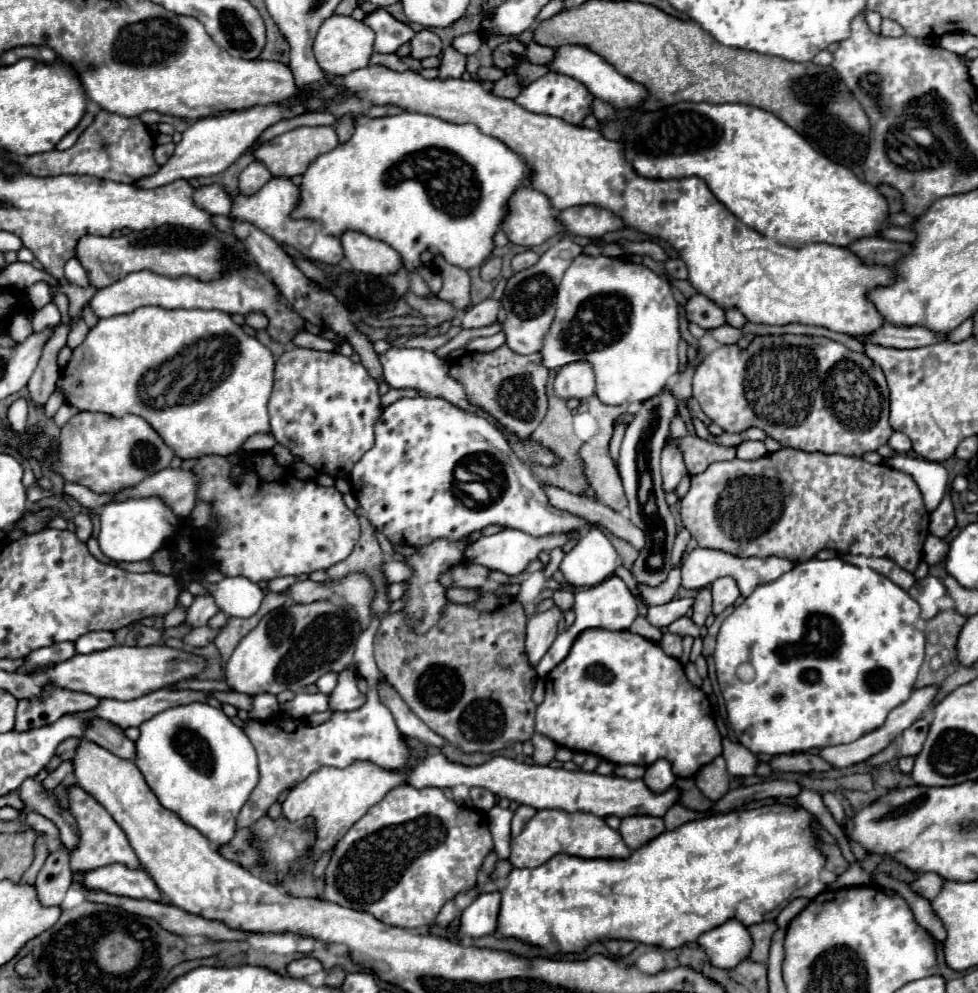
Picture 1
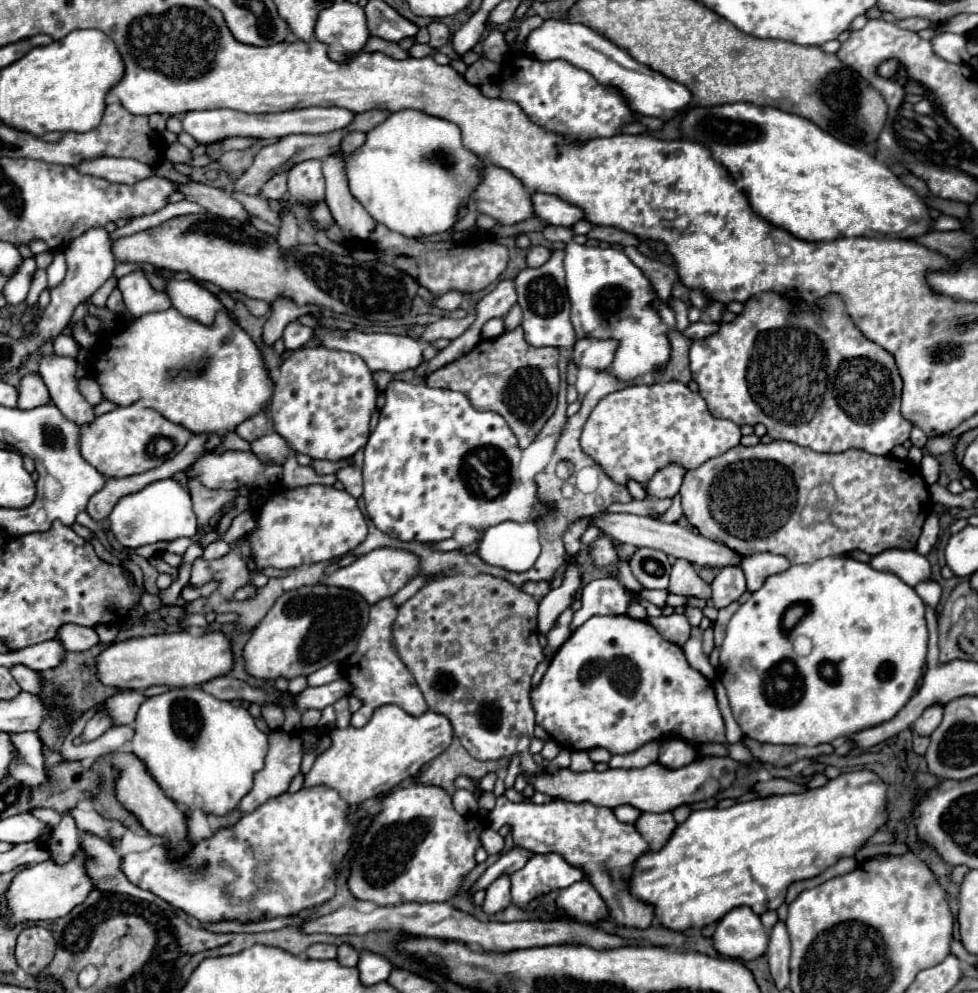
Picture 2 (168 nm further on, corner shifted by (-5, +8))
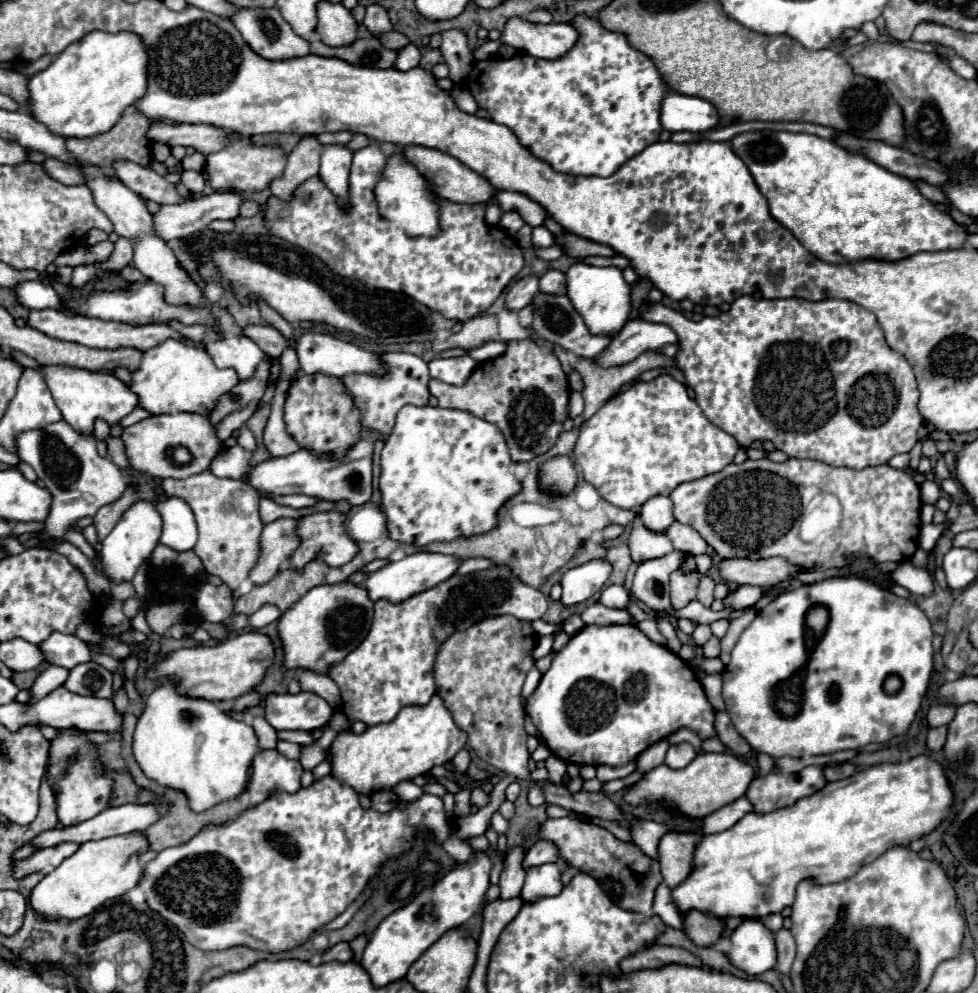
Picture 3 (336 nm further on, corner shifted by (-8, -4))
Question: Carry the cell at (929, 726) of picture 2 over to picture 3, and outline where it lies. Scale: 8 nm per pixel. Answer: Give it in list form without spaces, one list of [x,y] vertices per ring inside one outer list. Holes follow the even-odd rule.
[[[934,704],[930,710],[928,710],[928,724],[930,728],[938,728],[938,726],[944,726],[944,724],[950,724],[954,714],[956,714],[956,704]]]

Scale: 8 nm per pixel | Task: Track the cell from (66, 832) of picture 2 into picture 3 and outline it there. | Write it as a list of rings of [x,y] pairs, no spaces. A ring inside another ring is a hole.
[[[64,728],[50,740],[46,782],[56,796],[56,814],[64,826],[74,826],[94,818],[110,806],[112,778],[106,776],[98,758],[98,746],[78,728]]]

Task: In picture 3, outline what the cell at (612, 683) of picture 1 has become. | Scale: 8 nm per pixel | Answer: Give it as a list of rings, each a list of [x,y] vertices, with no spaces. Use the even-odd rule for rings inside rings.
[[[584,626],[570,642],[556,652],[550,670],[542,676],[538,688],[528,698],[526,706],[534,726],[554,756],[572,764],[608,764],[622,766],[636,760],[648,746],[668,738],[672,732],[684,728],[694,730],[700,738],[714,734],[714,708],[696,680],[696,672],[668,652],[648,640],[636,626]]]

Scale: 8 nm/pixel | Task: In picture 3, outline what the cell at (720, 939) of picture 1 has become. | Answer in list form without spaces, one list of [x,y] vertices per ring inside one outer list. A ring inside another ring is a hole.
[[[744,920],[730,936],[730,962],[746,974],[762,974],[776,966],[774,934],[760,920]]]

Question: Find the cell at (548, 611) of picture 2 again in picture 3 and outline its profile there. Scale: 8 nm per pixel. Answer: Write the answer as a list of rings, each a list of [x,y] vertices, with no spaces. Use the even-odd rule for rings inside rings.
[[[596,558],[590,560],[588,564],[570,568],[560,582],[564,588],[562,602],[566,606],[572,606],[592,598],[596,592],[602,590],[610,572],[612,572],[612,564],[606,558]]]

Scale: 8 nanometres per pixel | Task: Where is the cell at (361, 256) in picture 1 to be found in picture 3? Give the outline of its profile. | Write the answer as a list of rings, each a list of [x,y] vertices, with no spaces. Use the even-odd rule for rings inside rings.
[[[326,144],[320,156],[320,178],[332,190],[340,204],[348,200],[348,172],[352,162],[352,150],[342,144]]]

